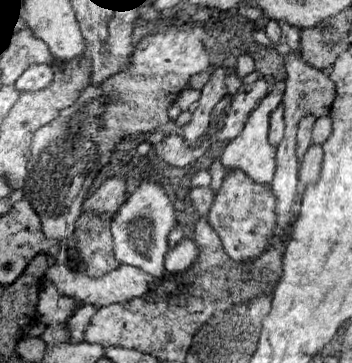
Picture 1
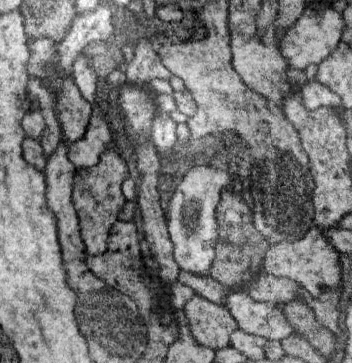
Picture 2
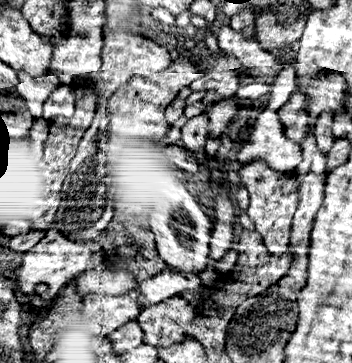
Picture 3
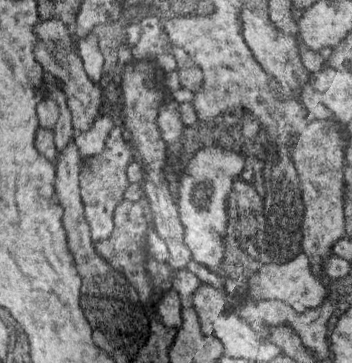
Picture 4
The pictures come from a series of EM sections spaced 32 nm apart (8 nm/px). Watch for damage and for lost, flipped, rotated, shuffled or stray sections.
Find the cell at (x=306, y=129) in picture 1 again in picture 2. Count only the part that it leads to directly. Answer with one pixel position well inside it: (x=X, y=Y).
(x=51, y=136)

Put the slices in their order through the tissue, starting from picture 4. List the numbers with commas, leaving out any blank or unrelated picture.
4, 2, 3, 1

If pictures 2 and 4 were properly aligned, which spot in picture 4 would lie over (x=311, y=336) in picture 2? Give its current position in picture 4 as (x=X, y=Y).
(x=296, y=355)

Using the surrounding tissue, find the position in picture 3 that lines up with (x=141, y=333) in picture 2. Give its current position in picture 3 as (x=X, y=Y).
(x=232, y=334)

